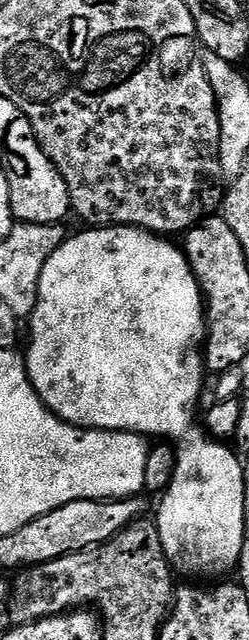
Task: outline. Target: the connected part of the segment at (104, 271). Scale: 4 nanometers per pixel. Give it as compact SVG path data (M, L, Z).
M93 226L89 232L81 232L78 236L70 235L63 243L57 247L55 254L47 258L47 262L41 271L39 278L39 290L37 291L37 303L33 306L33 315L28 321L29 324L29 352L25 356L25 367L29 370L29 380L33 383L33 388L39 394L42 402L53 411L58 418L66 420L68 424L76 424L79 428L92 428L94 430L104 430L106 432L136 432L146 438L161 436L157 438L169 438L165 436L185 436L189 432L189 427L193 424L193 407L197 404L197 399L201 396L201 379L207 376L206 369L203 367L203 352L197 348L197 340L204 341L207 336L207 304L203 299L200 284L198 284L195 274L191 270L189 260L185 257L184 251L180 247L173 245L172 239L166 238L156 232L149 232L146 228L123 228L120 226Z

